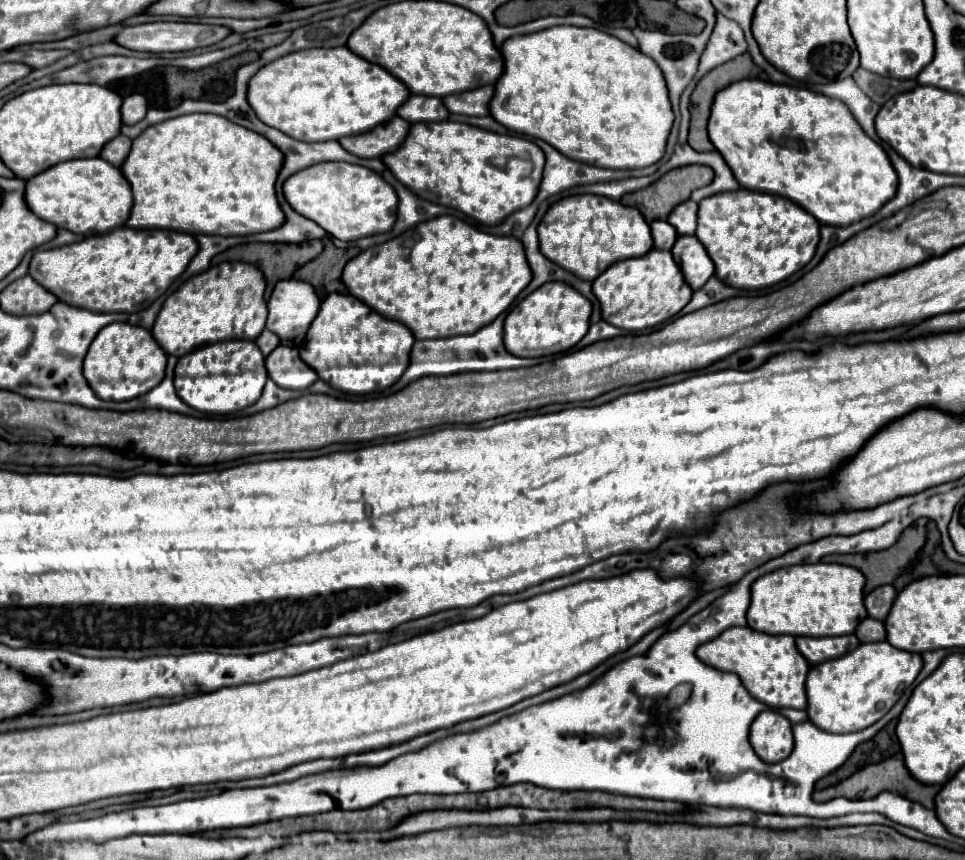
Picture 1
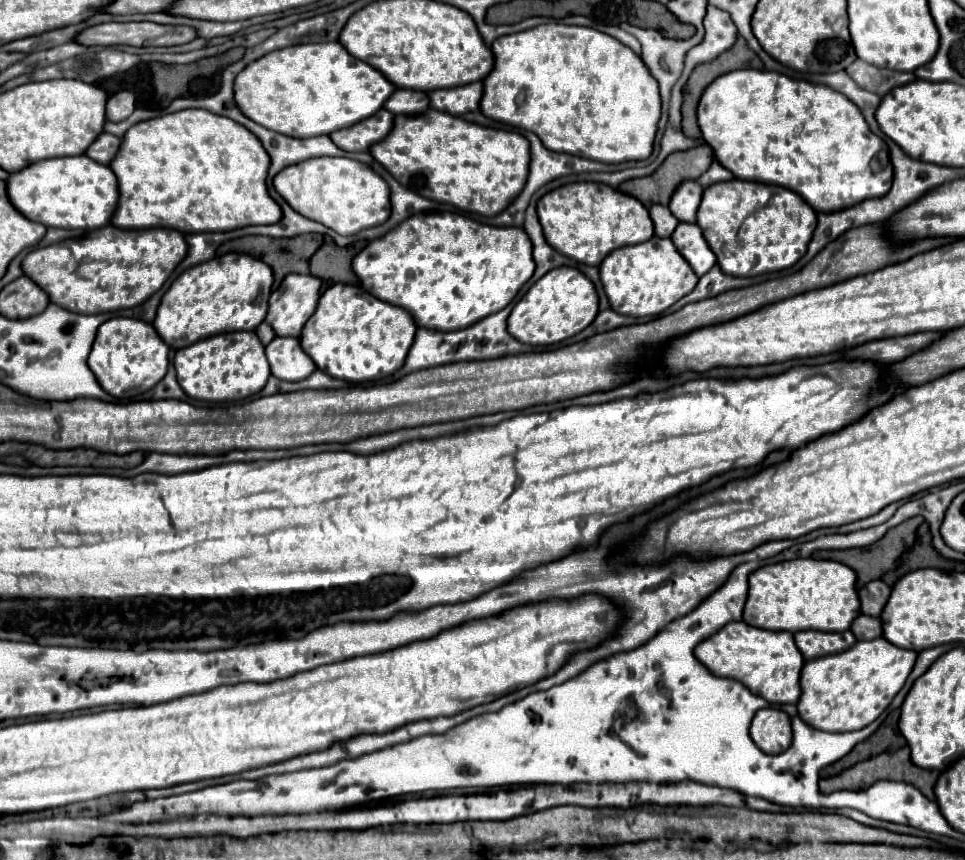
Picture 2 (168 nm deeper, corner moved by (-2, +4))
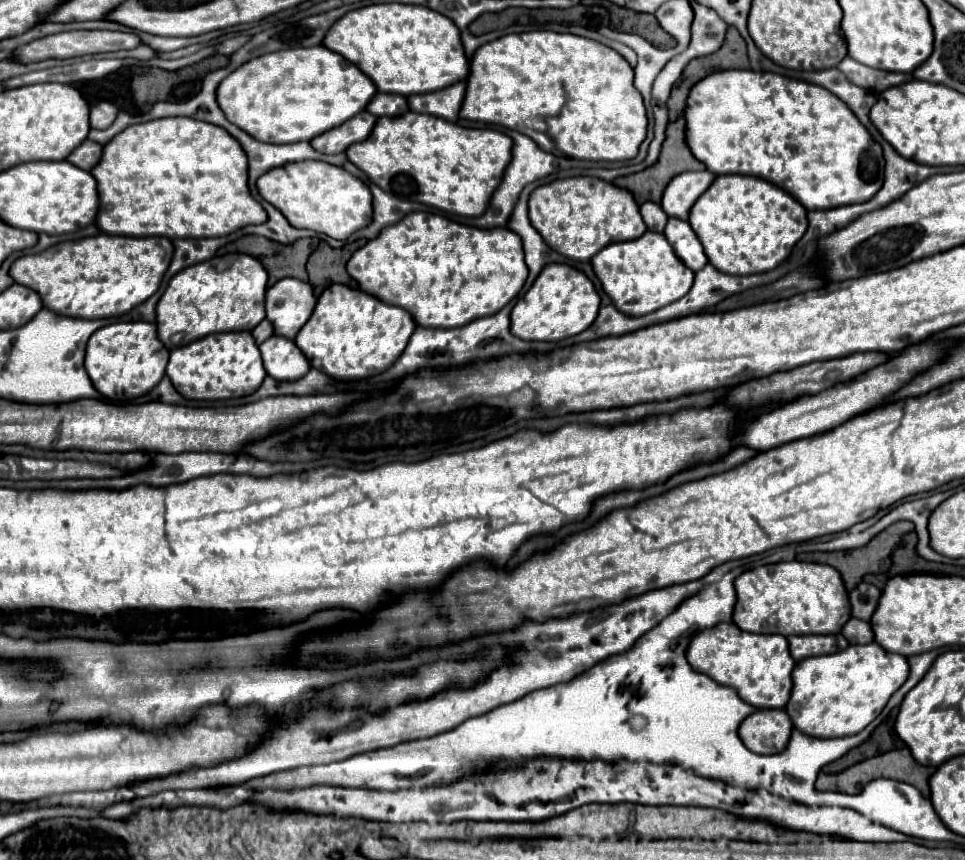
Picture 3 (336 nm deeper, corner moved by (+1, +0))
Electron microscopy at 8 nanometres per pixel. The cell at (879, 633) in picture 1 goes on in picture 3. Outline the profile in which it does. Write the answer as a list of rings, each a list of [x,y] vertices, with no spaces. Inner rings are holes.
[[[850,618],[848,624],[842,628],[842,634],[850,644],[870,644],[870,642],[874,642],[874,632],[872,632],[870,624],[864,622],[864,620]]]

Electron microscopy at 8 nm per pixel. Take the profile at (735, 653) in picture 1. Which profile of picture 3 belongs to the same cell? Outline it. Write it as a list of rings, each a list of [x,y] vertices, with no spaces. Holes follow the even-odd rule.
[[[722,622],[714,628],[700,630],[692,638],[686,660],[696,672],[708,674],[718,684],[734,688],[738,696],[754,708],[784,708],[790,698],[790,674],[796,662],[790,656],[786,638],[780,634],[750,634],[732,622]]]

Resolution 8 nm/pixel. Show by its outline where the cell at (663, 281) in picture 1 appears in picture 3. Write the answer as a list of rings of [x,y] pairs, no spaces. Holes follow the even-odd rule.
[[[644,232],[644,236],[630,242],[616,242],[592,256],[592,268],[602,282],[604,292],[612,298],[614,306],[628,316],[650,314],[668,306],[688,294],[694,282],[694,272],[688,270],[674,254],[672,246],[660,232]]]

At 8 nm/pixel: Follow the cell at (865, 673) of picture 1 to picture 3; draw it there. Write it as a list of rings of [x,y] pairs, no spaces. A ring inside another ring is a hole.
[[[876,642],[866,646],[848,646],[844,652],[834,652],[832,656],[816,656],[800,660],[792,672],[792,700],[786,704],[786,712],[800,732],[816,738],[840,738],[852,736],[864,730],[886,706],[890,696],[906,682],[908,660],[902,654],[886,652]]]

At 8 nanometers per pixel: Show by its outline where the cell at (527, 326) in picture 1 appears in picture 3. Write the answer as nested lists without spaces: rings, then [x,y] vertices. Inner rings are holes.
[[[550,264],[512,308],[510,330],[522,340],[556,342],[584,332],[598,316],[598,306],[600,296],[584,272],[568,264]]]

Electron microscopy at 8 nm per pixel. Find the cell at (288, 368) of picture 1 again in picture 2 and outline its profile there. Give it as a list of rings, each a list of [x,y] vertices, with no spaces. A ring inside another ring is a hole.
[[[273,338],[273,342],[265,346],[265,354],[271,374],[279,380],[299,382],[317,370],[317,366],[303,352],[297,338]]]

